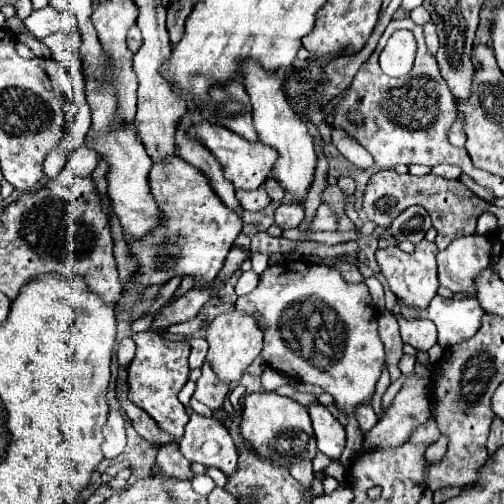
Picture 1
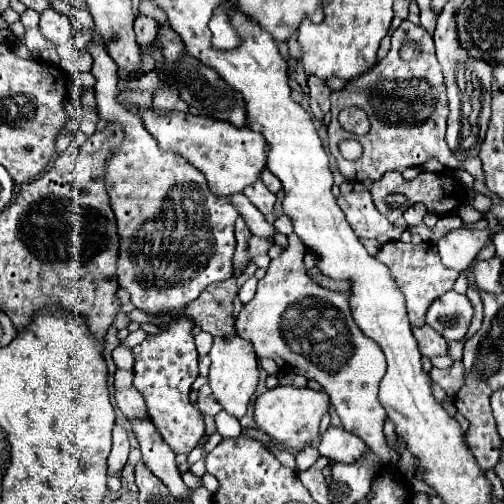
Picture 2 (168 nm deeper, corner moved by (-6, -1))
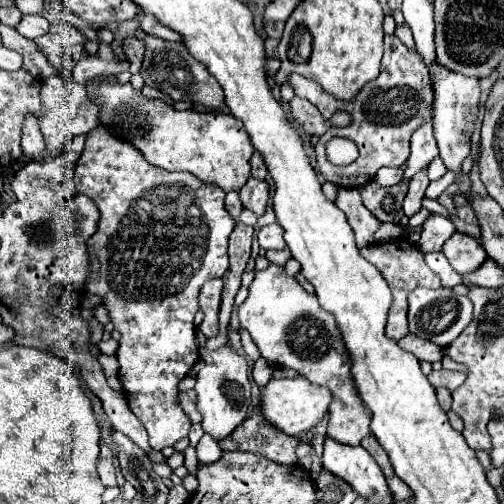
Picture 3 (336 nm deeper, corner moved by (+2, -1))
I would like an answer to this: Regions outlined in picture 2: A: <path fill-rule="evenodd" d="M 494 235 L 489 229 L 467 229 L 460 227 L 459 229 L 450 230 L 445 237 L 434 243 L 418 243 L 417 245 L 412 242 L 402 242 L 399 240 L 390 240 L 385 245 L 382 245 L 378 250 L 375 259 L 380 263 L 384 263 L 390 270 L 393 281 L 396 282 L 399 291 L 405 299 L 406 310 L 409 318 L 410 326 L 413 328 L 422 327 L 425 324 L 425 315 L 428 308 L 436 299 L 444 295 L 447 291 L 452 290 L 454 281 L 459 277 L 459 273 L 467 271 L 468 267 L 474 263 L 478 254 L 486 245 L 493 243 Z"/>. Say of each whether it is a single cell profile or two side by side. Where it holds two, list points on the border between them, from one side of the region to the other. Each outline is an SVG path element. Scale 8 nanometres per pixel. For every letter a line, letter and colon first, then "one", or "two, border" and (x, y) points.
A: two, border (435, 244), (440, 260), (449, 269), (454, 270), (458, 274)

